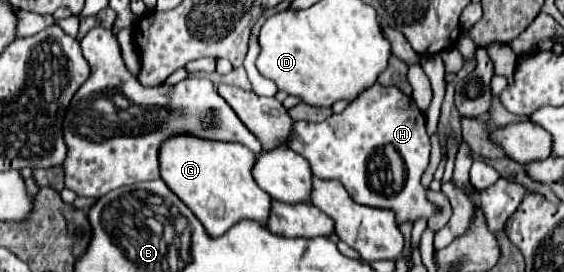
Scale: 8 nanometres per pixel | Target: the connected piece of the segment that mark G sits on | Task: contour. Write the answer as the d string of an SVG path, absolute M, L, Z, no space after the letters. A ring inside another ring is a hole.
M176 134L160 144L160 176L168 188L194 212L212 236L230 230L232 224L248 218L264 222L272 198L256 186L252 166L256 154L238 142L216 142L192 134Z

